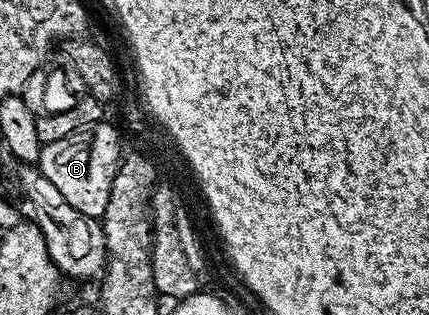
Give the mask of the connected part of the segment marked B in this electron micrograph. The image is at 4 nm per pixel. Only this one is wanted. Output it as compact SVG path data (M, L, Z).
M98 121L80 133L57 139L57 143L44 145L37 162L45 179L49 179L49 183L53 183L53 187L57 187L61 195L65 195L65 203L69 203L69 207L77 207L81 215L89 215L96 219L102 218L105 211L121 158L119 133L109 121Z

